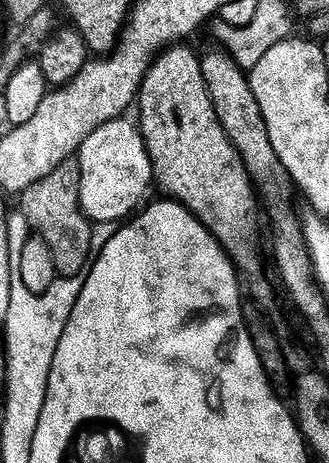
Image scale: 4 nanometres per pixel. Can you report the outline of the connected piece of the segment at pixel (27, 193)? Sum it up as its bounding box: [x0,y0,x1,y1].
[18,159,93,277]

